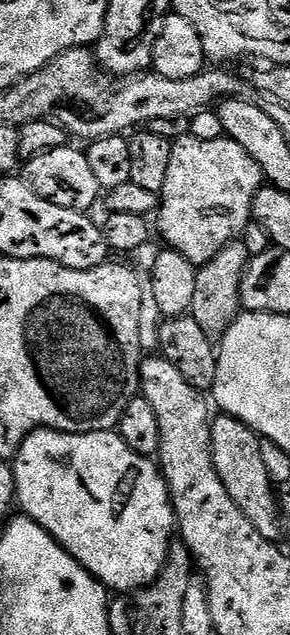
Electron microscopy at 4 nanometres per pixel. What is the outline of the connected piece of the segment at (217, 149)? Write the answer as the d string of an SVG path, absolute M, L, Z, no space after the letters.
M184 134L171 146L169 170L157 209L158 235L163 235L170 251L183 254L197 266L208 264L222 248L240 239L252 223L253 202L264 184L261 166L237 142L226 138L202 140Z

